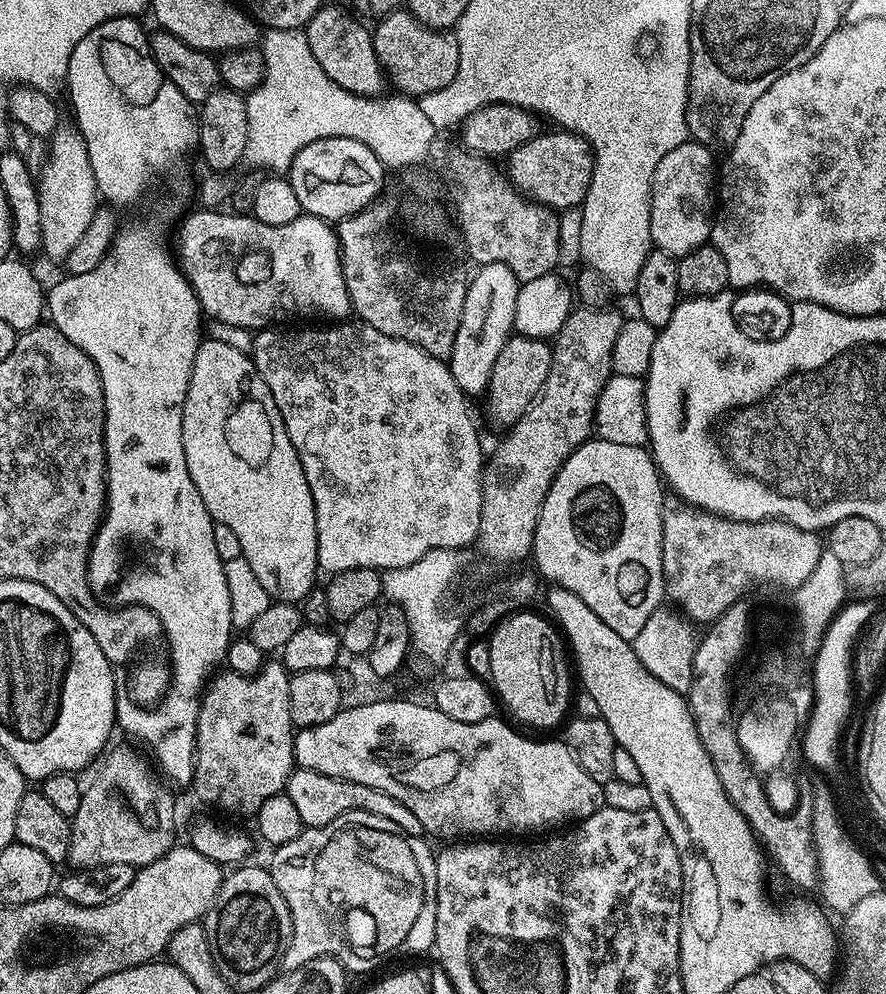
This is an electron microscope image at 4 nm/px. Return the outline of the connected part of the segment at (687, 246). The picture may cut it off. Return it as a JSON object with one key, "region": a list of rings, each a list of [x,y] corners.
{"region":[[[685,142],[670,150],[662,162],[658,162],[652,179],[652,209],[650,230],[653,245],[667,256],[688,256],[695,248],[706,244],[712,236],[714,208],[700,204],[704,196],[714,192],[713,153],[695,142]]]}

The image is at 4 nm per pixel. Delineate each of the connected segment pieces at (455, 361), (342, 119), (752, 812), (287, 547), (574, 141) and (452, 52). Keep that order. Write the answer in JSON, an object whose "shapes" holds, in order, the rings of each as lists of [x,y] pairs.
{"shapes":[[[[481,264],[475,270],[476,277],[464,294],[464,309],[450,357],[452,376],[469,398],[482,395],[487,388],[489,391],[496,359],[514,328],[514,306],[521,285],[505,264]]],[[[274,28],[262,36],[265,58],[265,78],[258,90],[247,95],[250,117],[250,144],[260,157],[256,164],[264,168],[269,164],[276,174],[291,169],[293,158],[310,142],[326,138],[353,138],[356,132],[340,132],[340,124],[352,124],[352,104],[364,98],[338,86],[318,66],[318,58],[308,45],[307,35],[300,30]]],[[[747,756],[740,760],[740,768],[724,768],[720,774],[724,793],[747,819],[752,831],[762,841],[763,847],[770,853],[770,860],[780,867],[780,872],[796,888],[815,889],[818,884],[816,849],[812,847],[812,829],[807,811],[780,815],[768,801],[761,777],[754,771]]],[[[208,338],[201,343],[200,349],[196,352],[194,366],[192,367],[192,377],[188,383],[188,393],[184,403],[184,417],[182,418],[182,446],[186,454],[186,466],[190,470],[190,478],[194,486],[198,486],[198,494],[202,494],[202,502],[206,510],[217,524],[230,526],[234,538],[238,538],[243,563],[248,563],[248,568],[253,572],[255,583],[271,599],[276,602],[295,605],[300,600],[304,600],[312,592],[312,587],[316,584],[316,572],[318,573],[318,538],[316,537],[316,507],[310,486],[306,482],[306,474],[302,470],[302,462],[298,458],[295,446],[290,442],[288,431],[284,425],[282,414],[270,394],[270,386],[262,378],[262,374],[256,368],[256,361],[249,354],[234,350],[227,344]]],[[[563,130],[552,132],[546,136],[538,134],[509,153],[506,157],[506,175],[521,196],[531,198],[535,203],[553,210],[583,205],[592,181],[592,147],[573,133]]],[[[408,10],[388,13],[374,28],[376,57],[387,79],[401,88],[405,97],[421,98],[432,92],[440,92],[458,74],[460,48],[451,35],[433,30]]]]}

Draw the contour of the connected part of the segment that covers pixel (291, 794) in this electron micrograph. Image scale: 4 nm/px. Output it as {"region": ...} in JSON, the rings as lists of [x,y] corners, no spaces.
{"region":[[[310,768],[293,771],[292,775],[288,777],[286,794],[290,798],[290,802],[294,802],[294,810],[298,810],[304,824],[310,828],[324,828],[327,824],[333,824],[340,816],[345,816],[347,812],[369,812],[394,822],[394,826],[402,826],[402,830],[406,834],[419,837],[425,835],[422,822],[413,812],[406,810],[406,806],[402,806],[402,802],[390,798],[390,794],[379,792],[370,786],[355,784],[349,780],[323,776],[321,772],[313,772]]]}

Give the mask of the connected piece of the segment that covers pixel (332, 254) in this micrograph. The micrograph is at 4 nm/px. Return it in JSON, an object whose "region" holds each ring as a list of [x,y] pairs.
{"region":[[[214,210],[208,216],[208,307],[203,310],[213,321],[229,323],[230,326],[242,327],[251,330],[264,330],[275,320],[280,320],[283,316],[312,316],[315,312],[321,312],[324,316],[333,316],[340,320],[347,312],[353,311],[352,299],[348,293],[348,282],[344,277],[344,263],[340,260],[340,241],[338,232],[329,221],[319,220],[316,216],[302,214],[294,222],[286,226],[266,226],[258,222],[255,216],[229,214],[227,211]]]}

